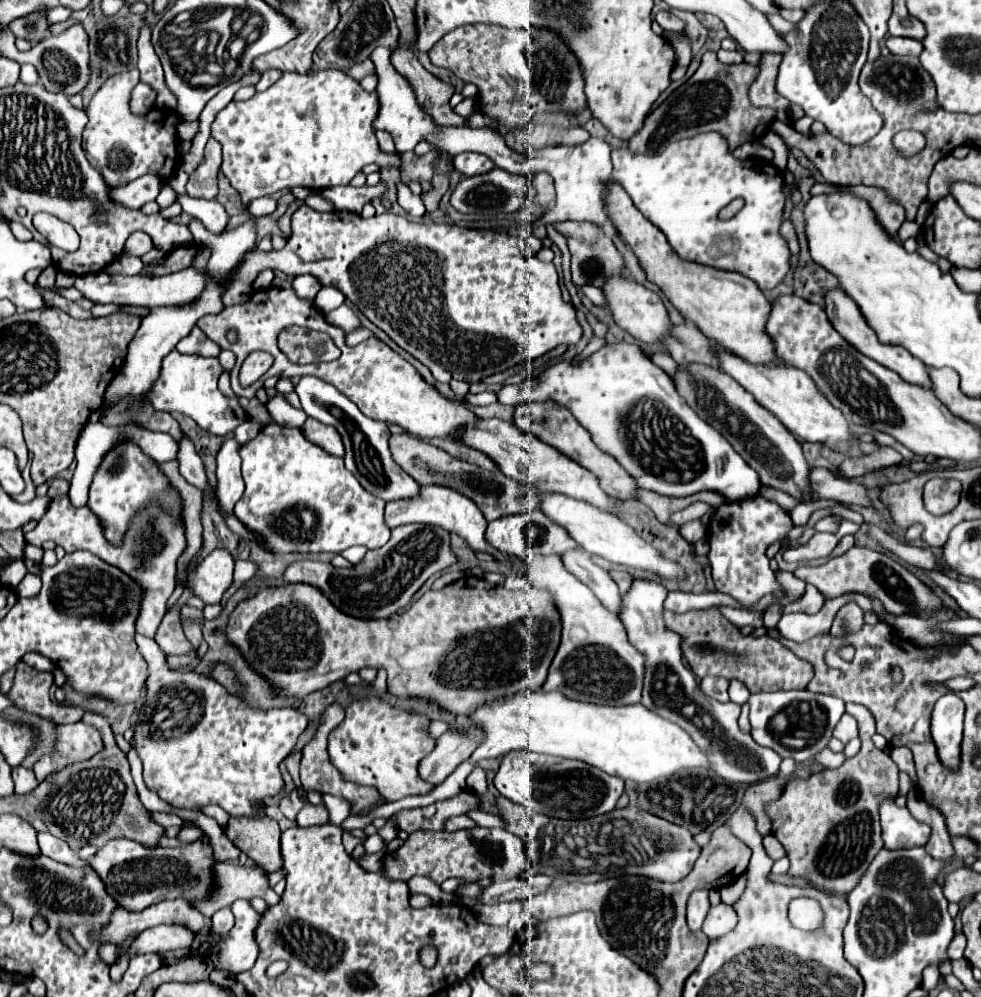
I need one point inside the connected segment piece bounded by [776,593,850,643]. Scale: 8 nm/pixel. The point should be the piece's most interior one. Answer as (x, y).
(799, 627)

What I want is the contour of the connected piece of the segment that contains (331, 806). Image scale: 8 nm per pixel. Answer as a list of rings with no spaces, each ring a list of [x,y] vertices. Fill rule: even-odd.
[[[322,795],[322,803],[328,809],[328,817],[330,817],[332,825],[340,825],[350,815],[350,803],[346,799]]]

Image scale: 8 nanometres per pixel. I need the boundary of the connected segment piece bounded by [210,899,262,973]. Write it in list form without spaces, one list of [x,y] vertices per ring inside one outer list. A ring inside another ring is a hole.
[[[238,899],[230,905],[230,909],[236,917],[236,925],[218,941],[210,959],[218,969],[240,973],[248,971],[258,959],[260,947],[256,943],[256,925],[260,923],[262,915],[256,913],[246,899]]]

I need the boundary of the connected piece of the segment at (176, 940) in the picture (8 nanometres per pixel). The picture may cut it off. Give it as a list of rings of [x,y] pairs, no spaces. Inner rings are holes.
[[[158,925],[152,929],[146,929],[140,933],[132,945],[128,947],[126,955],[136,957],[136,955],[146,955],[146,953],[160,953],[160,951],[170,951],[170,949],[182,949],[190,947],[194,939],[194,933],[186,927],[180,925]]]

